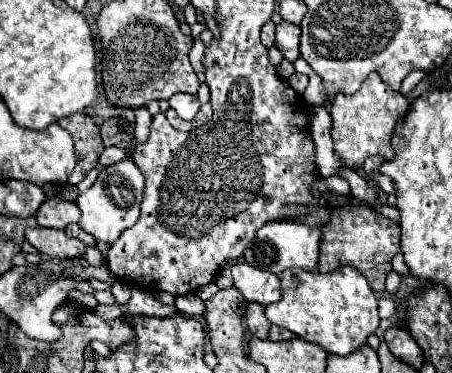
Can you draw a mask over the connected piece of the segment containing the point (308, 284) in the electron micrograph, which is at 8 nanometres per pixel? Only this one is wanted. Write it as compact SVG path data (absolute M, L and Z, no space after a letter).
M342 266L330 274L292 268L284 272L280 280L282 300L266 306L266 318L302 340L320 344L326 352L352 354L366 344L368 336L372 336L380 324L378 298L374 296L366 278L352 266Z

